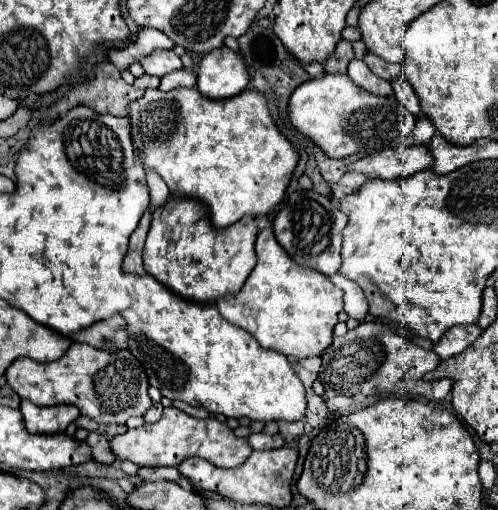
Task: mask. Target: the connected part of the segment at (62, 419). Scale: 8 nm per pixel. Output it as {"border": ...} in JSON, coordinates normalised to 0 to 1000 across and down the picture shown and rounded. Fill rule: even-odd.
{"border":[[[42,784],[42,808],[50,816],[54,843],[62,851],[127,851],[139,827],[147,827],[159,816],[159,804],[151,796],[102,796],[102,800],[82,800],[62,792],[58,784]]]}

